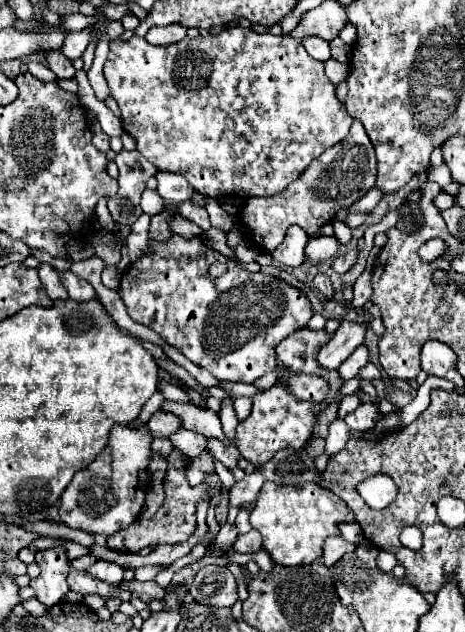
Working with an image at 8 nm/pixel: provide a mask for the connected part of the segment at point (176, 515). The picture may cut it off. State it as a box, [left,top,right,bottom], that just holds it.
[107,449,209,553]

